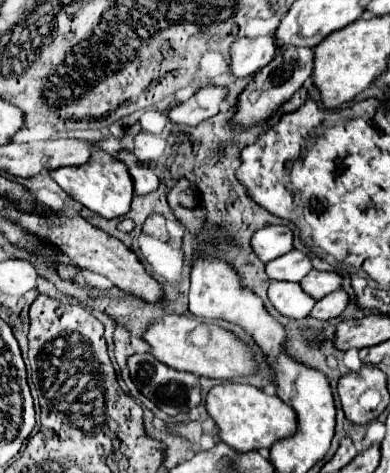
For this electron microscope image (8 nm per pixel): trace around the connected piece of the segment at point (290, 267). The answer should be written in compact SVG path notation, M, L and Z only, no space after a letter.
M296 249L266 263L266 273L272 281L302 281L310 271L312 271L310 257Z

